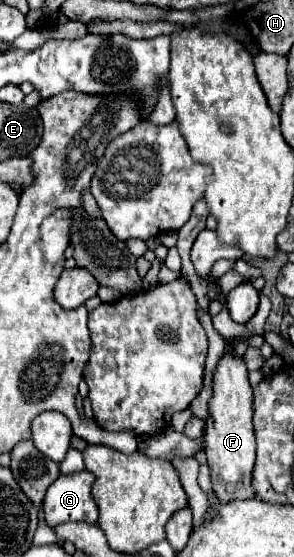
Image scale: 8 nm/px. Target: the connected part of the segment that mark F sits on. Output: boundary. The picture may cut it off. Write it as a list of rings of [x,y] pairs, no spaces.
[[[235,338],[225,340],[225,352],[219,358],[213,374],[213,394],[207,406],[205,426],[205,454],[211,468],[213,490],[221,502],[235,498],[255,498],[251,486],[255,462],[255,432],[253,432],[253,388],[247,380],[247,366],[243,356],[233,354]]]

